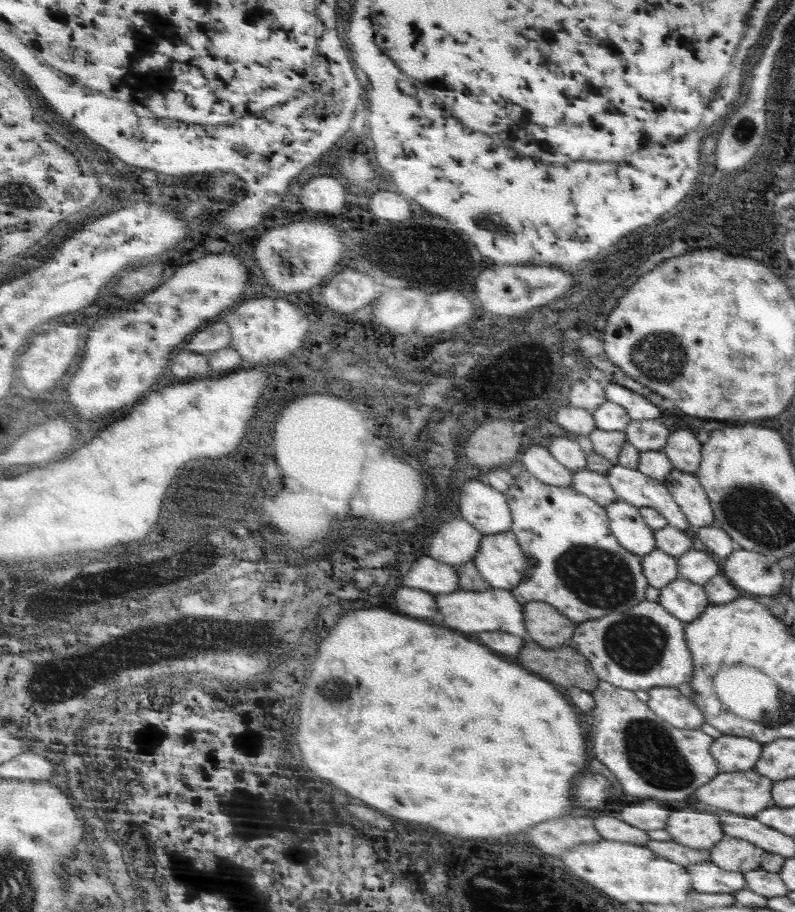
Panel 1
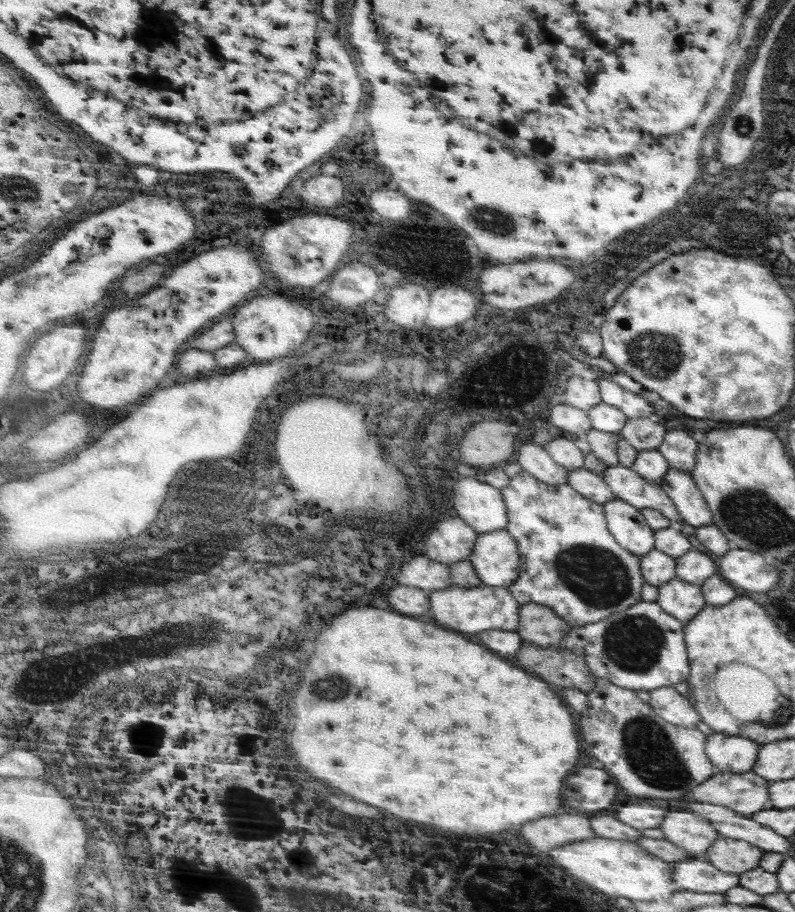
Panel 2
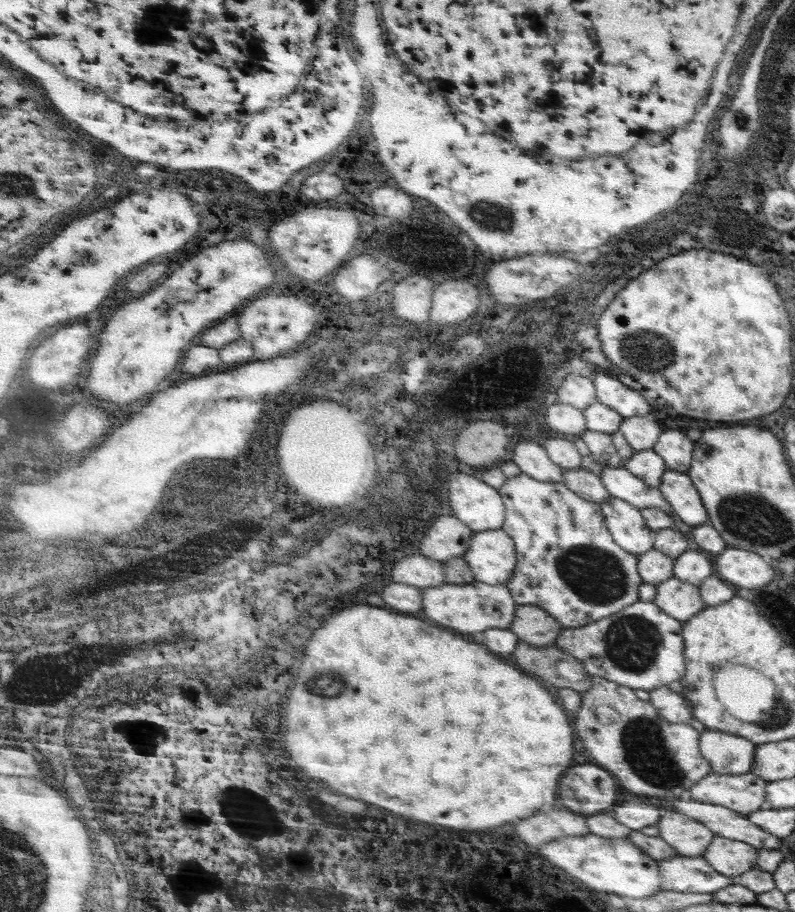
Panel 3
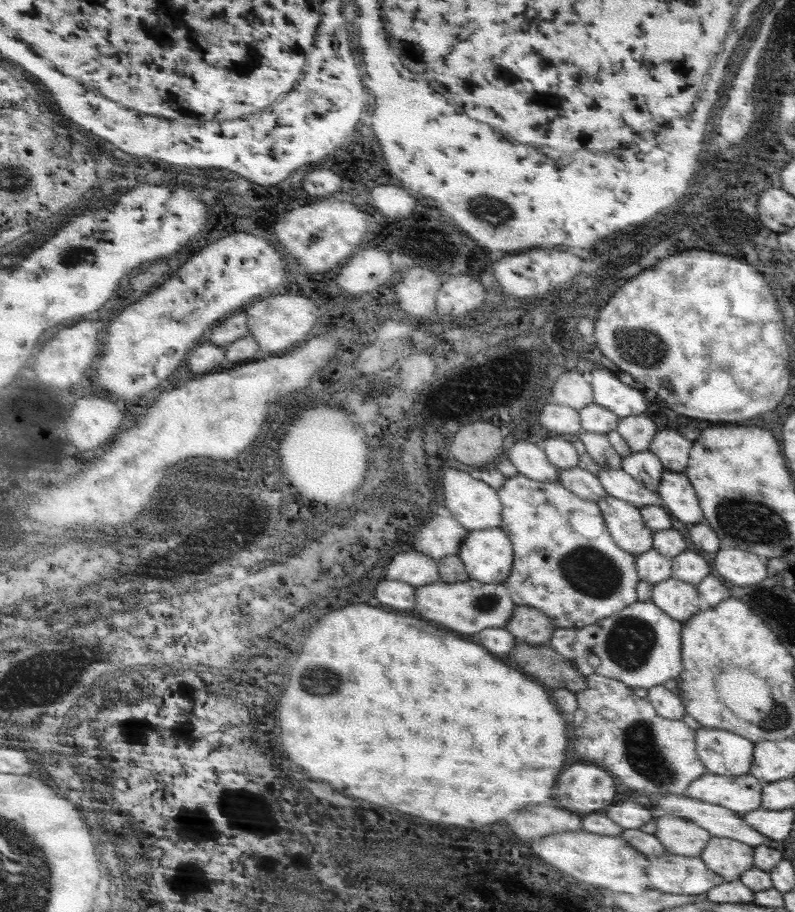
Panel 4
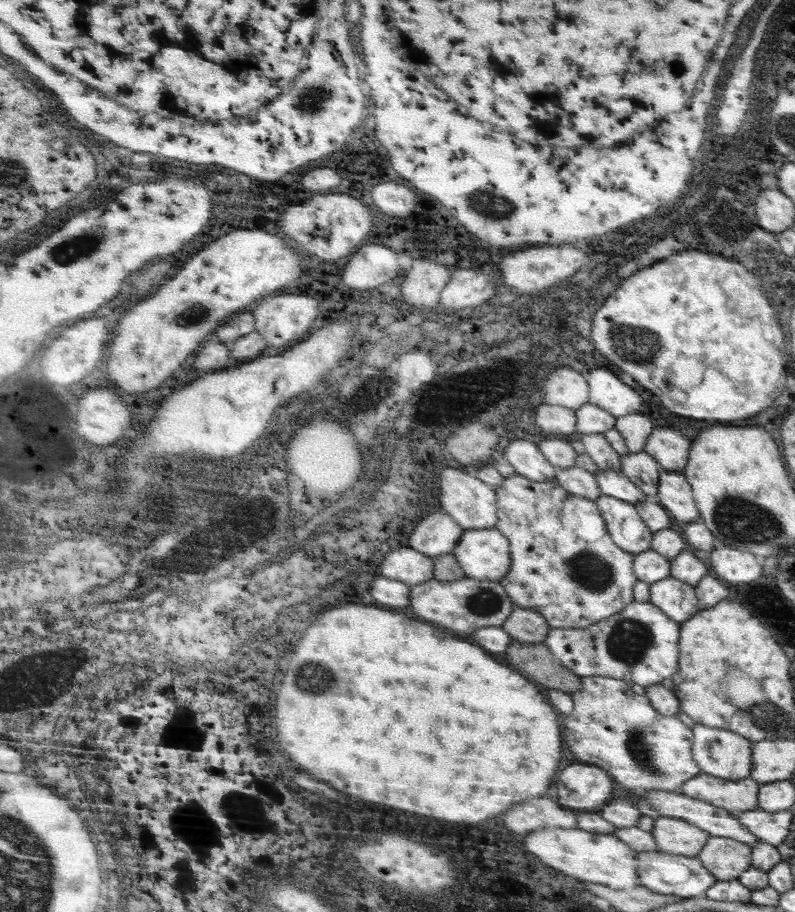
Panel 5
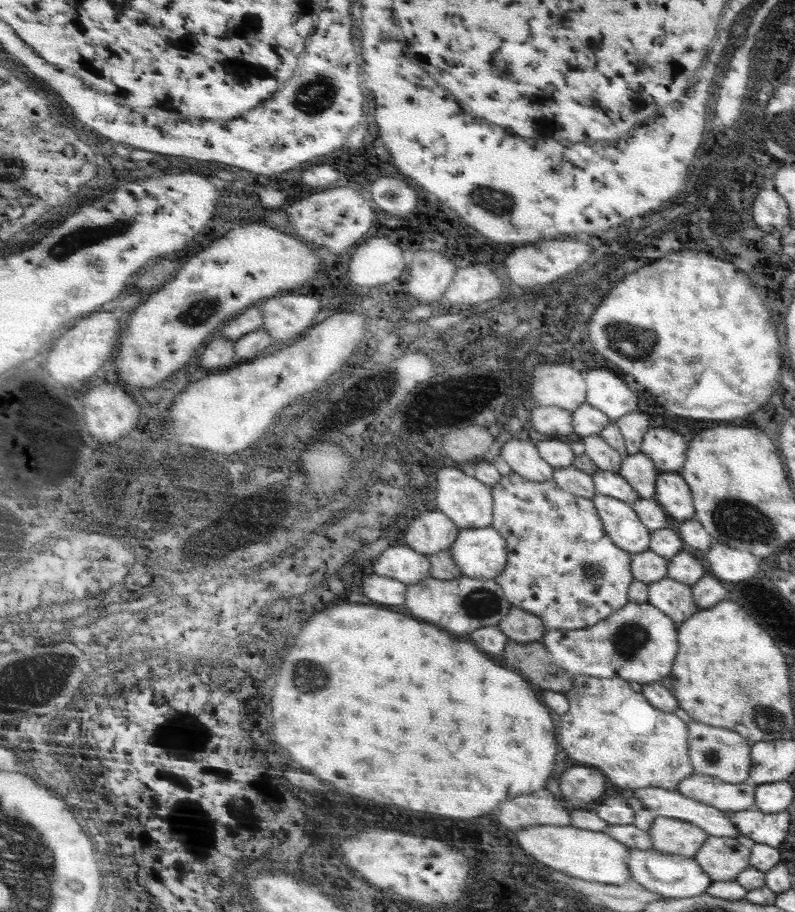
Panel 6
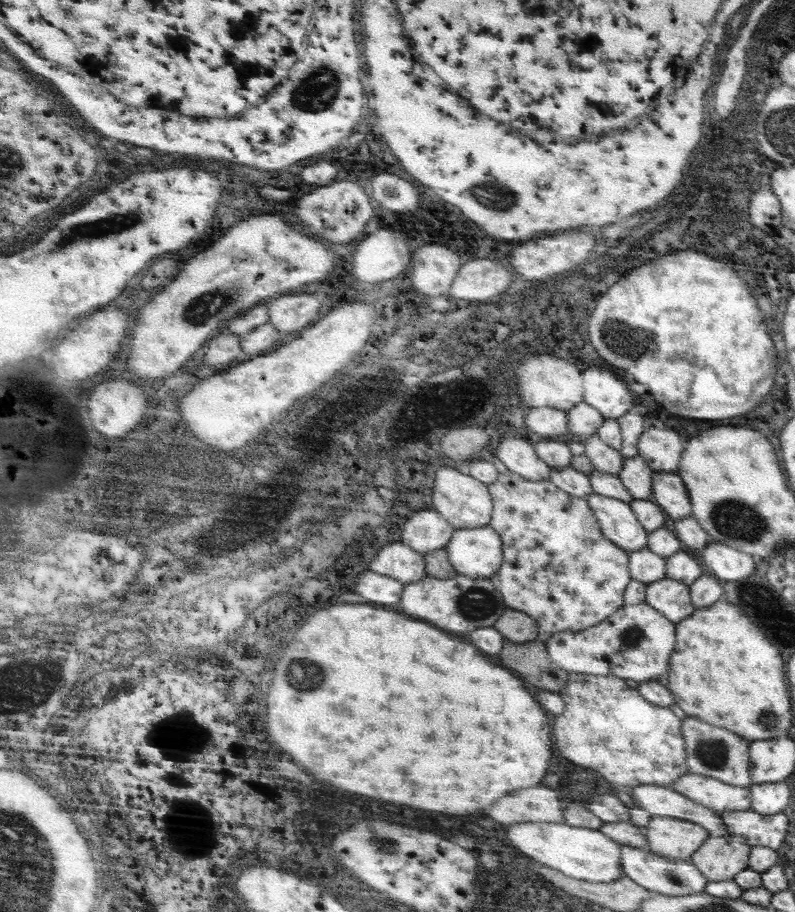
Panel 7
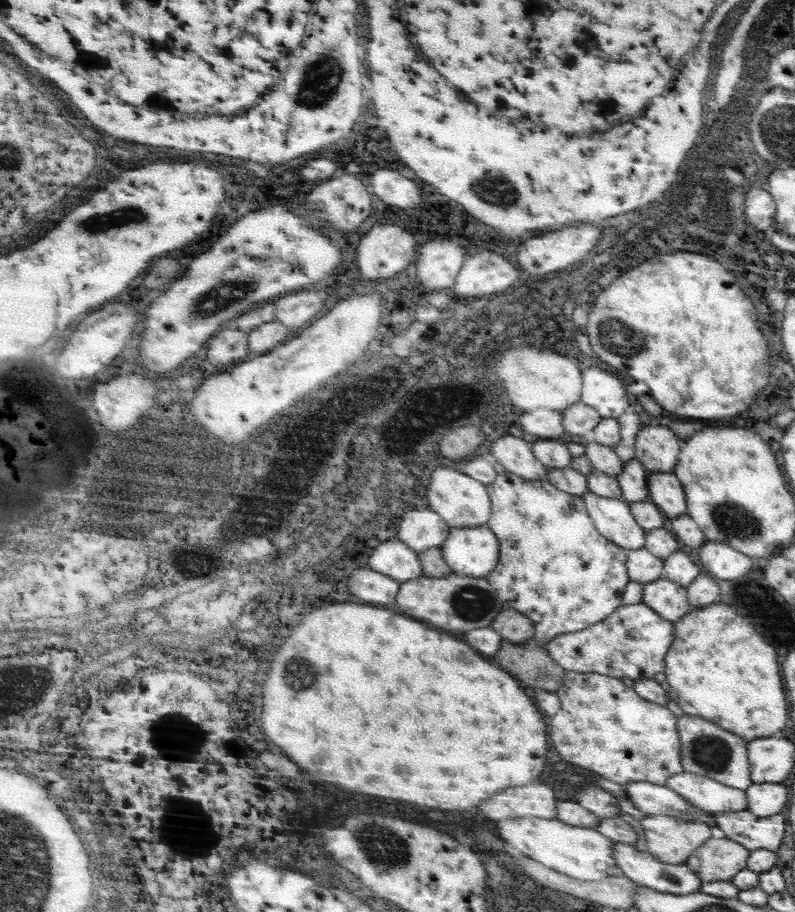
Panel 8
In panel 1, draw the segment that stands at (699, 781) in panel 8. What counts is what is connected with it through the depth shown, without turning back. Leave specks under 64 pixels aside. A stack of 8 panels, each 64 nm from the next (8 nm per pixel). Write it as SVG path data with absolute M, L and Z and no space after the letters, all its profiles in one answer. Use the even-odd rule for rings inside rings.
M747 770L747 772L719 772L715 778L711 778L707 784L703 784L701 788L695 790L695 798L699 800L701 806L709 806L709 808L719 808L737 816L745 816L745 818L753 818L757 812L765 810L767 806L771 806L771 786L773 782L765 776L761 776L755 770Z

